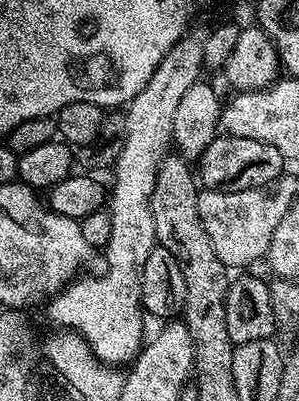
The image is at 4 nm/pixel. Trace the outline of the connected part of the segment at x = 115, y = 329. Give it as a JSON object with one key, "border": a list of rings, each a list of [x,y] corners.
{"border":[[[187,32],[156,64],[156,72],[152,72],[152,80],[144,84],[144,88],[125,107],[124,113],[128,124],[128,140],[124,140],[124,152],[114,161],[112,175],[114,174],[114,187],[108,190],[108,209],[112,216],[112,240],[104,248],[106,254],[106,271],[99,278],[79,277],[77,280],[65,285],[57,294],[45,303],[46,314],[55,322],[55,327],[65,328],[67,331],[80,335],[90,346],[90,351],[108,366],[115,368],[129,364],[138,357],[138,351],[144,345],[142,338],[142,297],[140,296],[140,280],[144,268],[144,257],[134,258],[134,246],[150,248],[155,245],[154,225],[152,224],[152,188],[156,188],[156,172],[160,164],[171,153],[173,143],[173,120],[176,108],[184,97],[184,92],[196,84],[204,74],[204,44],[199,35]]]}

